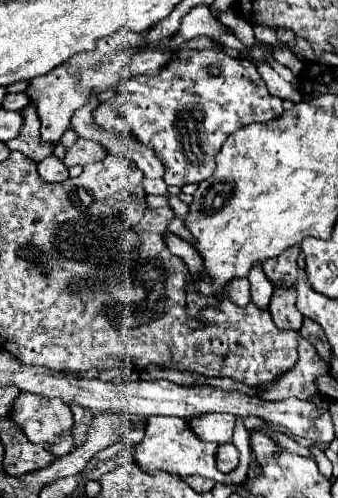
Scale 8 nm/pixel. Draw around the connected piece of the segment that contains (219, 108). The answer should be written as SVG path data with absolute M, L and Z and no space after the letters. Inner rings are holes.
M190 49L190 53L182 53L182 57L170 61L170 65L166 65L166 69L158 77L136 75L122 81L118 93L106 103L98 105L98 109L94 111L94 123L108 131L118 131L122 137L138 139L144 145L150 145L166 167L164 181L168 185L184 187L188 183L202 183L214 173L216 155L220 153L230 133L252 121L276 119L282 115L282 111L282 99L268 93L264 79L260 77L252 61L232 59L222 51ZM212 67L218 67L220 73L212 75Z

